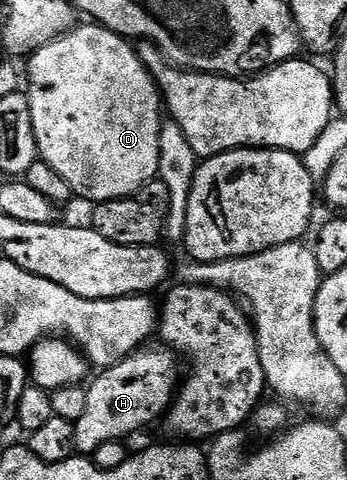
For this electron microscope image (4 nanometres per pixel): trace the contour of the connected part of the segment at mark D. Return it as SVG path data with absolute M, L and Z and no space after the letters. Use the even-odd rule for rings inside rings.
M97 24L86 25L90 26L79 25L62 38L56 39L52 44L48 44L37 50L36 53L29 55L30 90L28 89L28 97L32 108L32 128L36 136L41 161L52 164L52 168L56 168L56 172L60 172L60 176L64 176L64 180L68 180L68 184L74 189L75 195L79 199L81 197L87 198L90 204L97 204L132 196L138 190L144 189L149 182L158 178L160 132L164 121L164 103L162 101L162 91L159 90L157 82L150 75L150 69L142 63L142 58L135 47L122 35L114 34L104 26Z

